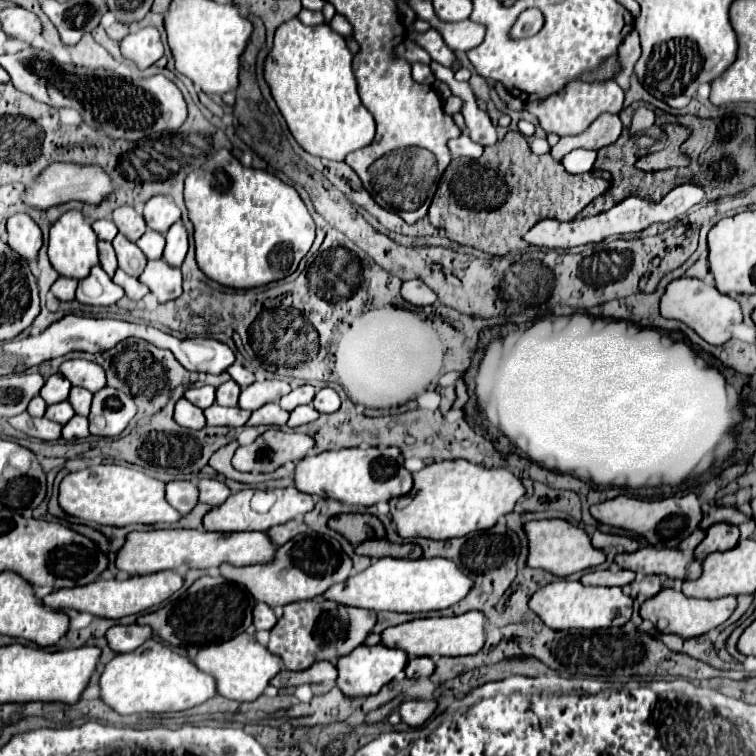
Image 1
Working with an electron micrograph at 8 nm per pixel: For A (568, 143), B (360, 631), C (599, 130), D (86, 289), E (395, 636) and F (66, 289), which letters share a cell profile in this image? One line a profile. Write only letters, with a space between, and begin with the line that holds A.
A C
B
D
E
F

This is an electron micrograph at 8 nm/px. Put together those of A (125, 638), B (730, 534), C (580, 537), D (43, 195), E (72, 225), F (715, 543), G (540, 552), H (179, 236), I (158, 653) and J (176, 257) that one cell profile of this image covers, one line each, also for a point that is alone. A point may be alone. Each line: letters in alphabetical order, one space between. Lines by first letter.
A
B F
C G
D
E
H J
I

